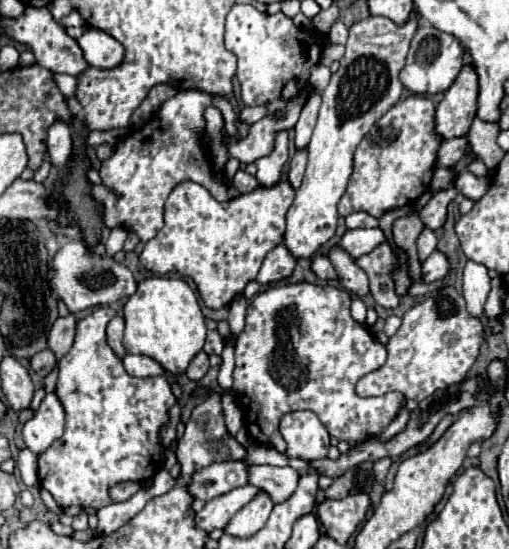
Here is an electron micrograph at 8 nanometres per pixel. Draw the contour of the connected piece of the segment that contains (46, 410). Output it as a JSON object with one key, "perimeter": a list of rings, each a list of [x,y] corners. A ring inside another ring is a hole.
{"perimeter":[[[47,394],[35,416],[23,426],[25,446],[35,456],[39,456],[63,434],[63,428],[65,428],[63,406],[55,394]]]}

